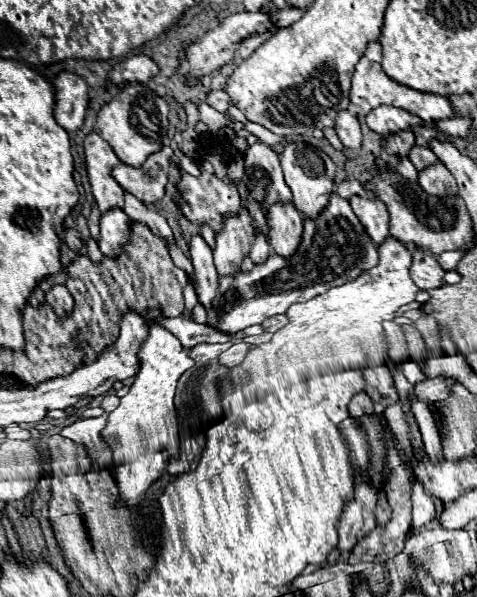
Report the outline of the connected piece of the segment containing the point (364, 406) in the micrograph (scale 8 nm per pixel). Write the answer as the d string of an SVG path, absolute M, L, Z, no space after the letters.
M360 391L352 397L352 401L348 405L348 411L350 411L352 417L362 417L366 413L372 413L374 411L372 409L372 399L368 399L368 395L364 391Z

